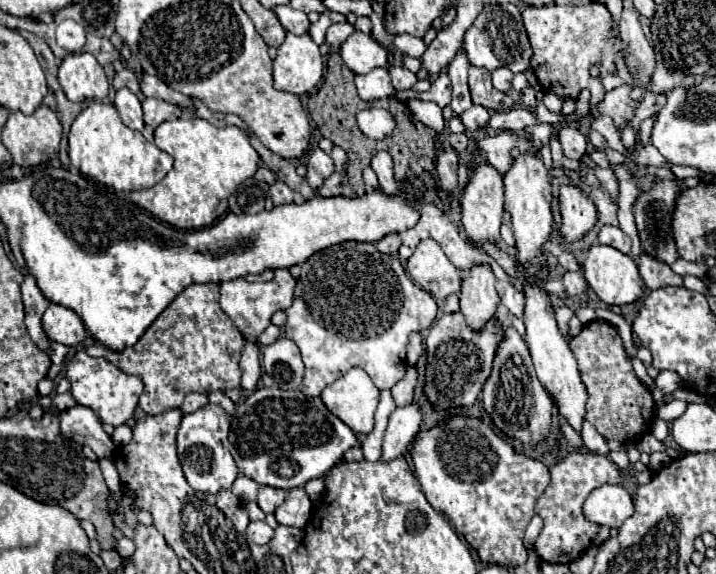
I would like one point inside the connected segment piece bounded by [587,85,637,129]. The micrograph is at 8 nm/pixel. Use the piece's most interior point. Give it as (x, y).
(618, 104)

